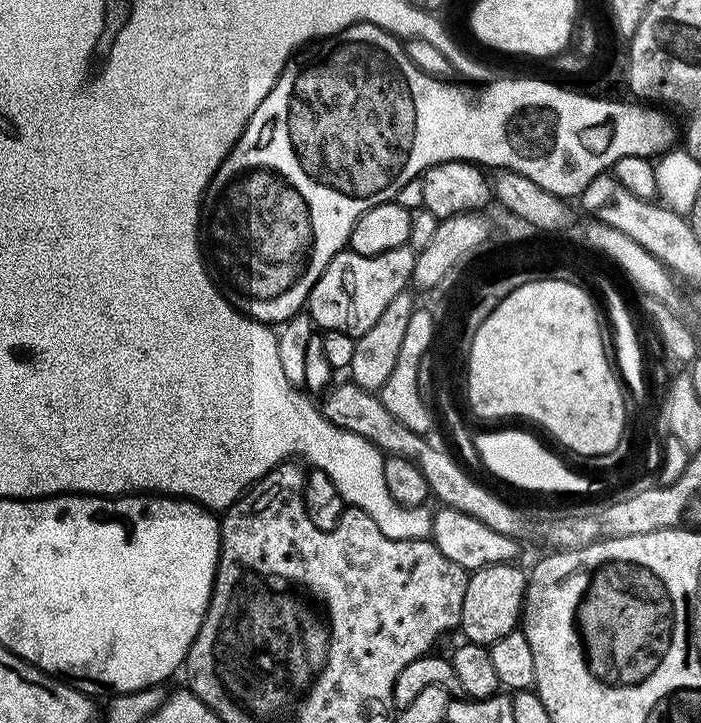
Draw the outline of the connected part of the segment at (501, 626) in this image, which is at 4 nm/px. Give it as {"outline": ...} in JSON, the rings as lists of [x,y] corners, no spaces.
{"outline":[[[519,563],[491,564],[485,568],[475,569],[468,577],[466,598],[462,598],[462,618],[459,631],[464,632],[463,639],[469,644],[491,646],[498,638],[506,638],[506,634],[517,631],[524,610],[524,595],[528,589],[528,572],[519,568]]]}

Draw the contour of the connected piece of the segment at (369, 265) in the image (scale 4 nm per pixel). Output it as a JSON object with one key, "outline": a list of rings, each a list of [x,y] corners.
{"outline":[[[405,246],[386,250],[377,256],[358,254],[351,250],[339,252],[322,270],[314,290],[310,290],[306,311],[317,329],[329,332],[342,330],[342,334],[359,337],[386,311],[393,297],[402,295],[412,284],[416,253]]]}

